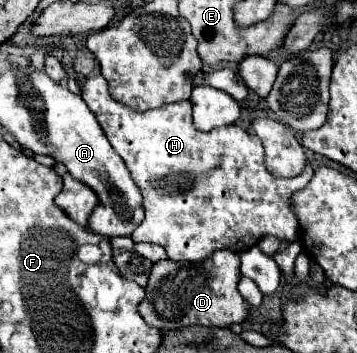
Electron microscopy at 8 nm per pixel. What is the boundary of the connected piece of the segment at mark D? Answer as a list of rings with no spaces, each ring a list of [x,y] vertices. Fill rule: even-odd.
[[[216,251],[198,267],[196,263],[176,263],[164,259],[152,267],[146,299],[140,303],[138,311],[148,325],[160,331],[176,331],[190,325],[230,327],[234,323],[242,323],[250,307],[236,289],[238,279],[240,257],[234,251]],[[200,269],[206,275],[200,275]]]

